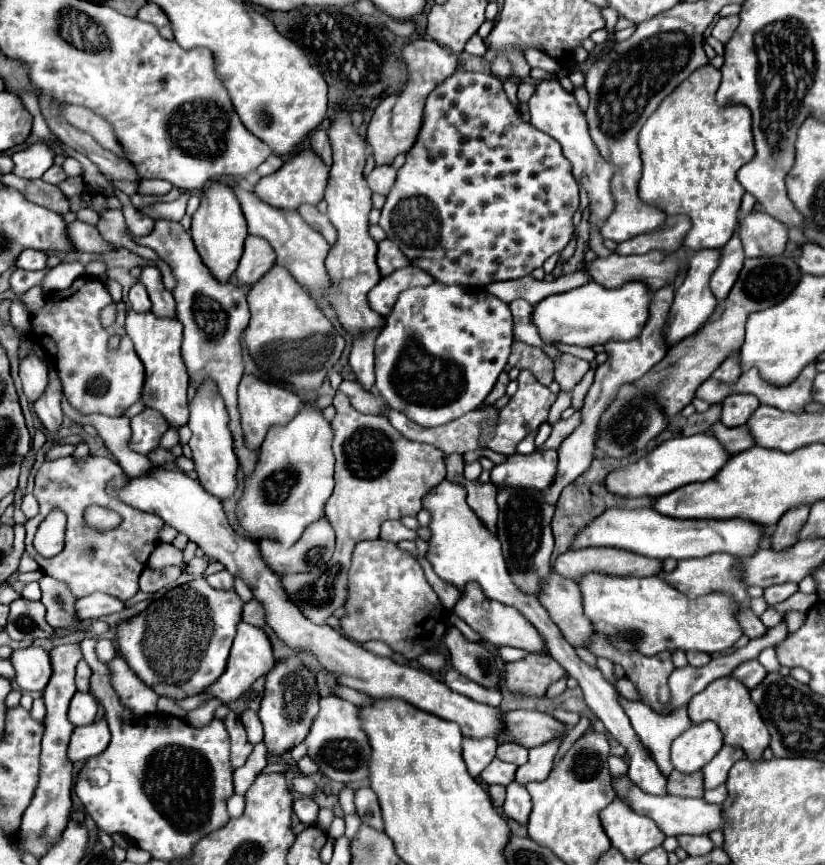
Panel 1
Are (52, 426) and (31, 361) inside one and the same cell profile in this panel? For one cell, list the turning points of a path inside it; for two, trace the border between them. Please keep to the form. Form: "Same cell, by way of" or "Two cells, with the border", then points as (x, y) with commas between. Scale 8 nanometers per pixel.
Two cells, with the border (32, 405), (48, 389), (50, 380), (48, 373), (50, 370)

